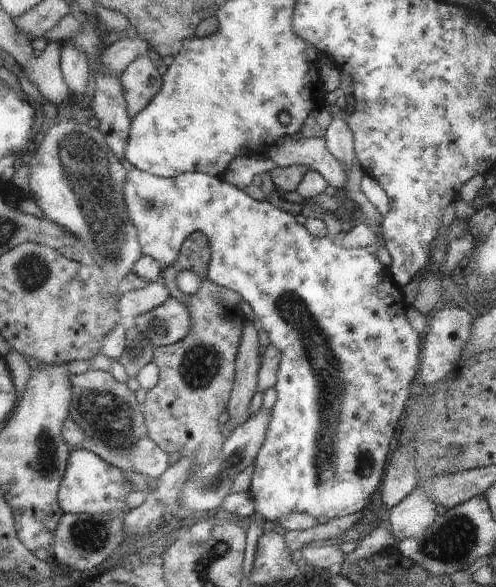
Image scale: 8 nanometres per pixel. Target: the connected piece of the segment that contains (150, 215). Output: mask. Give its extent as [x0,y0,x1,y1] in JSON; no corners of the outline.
[125,168,421,522]

